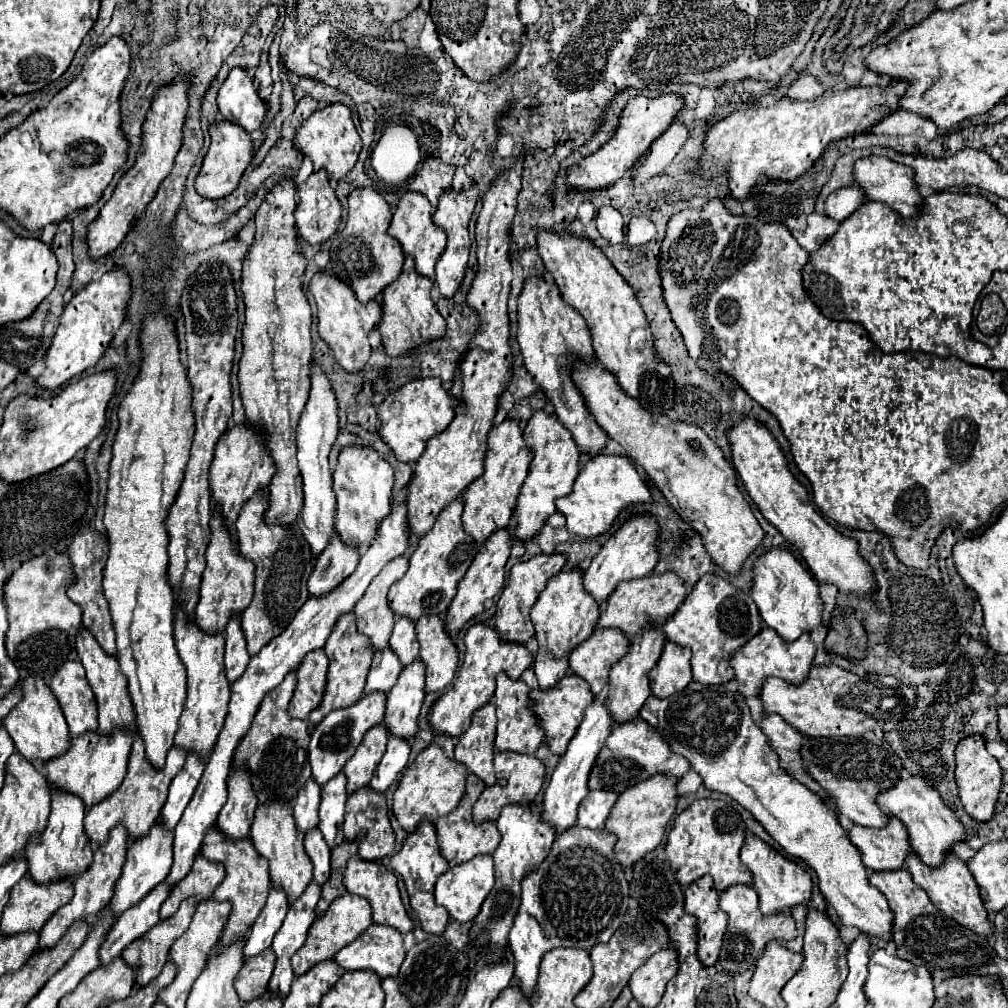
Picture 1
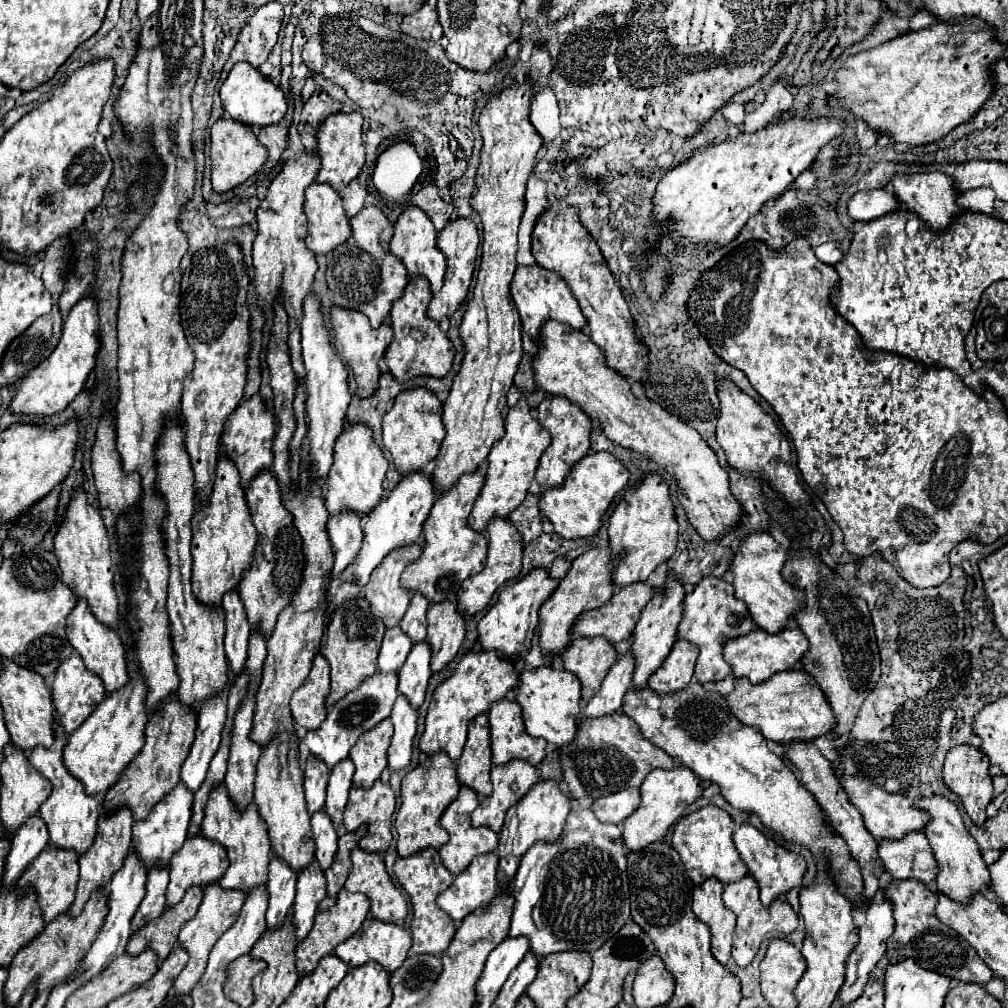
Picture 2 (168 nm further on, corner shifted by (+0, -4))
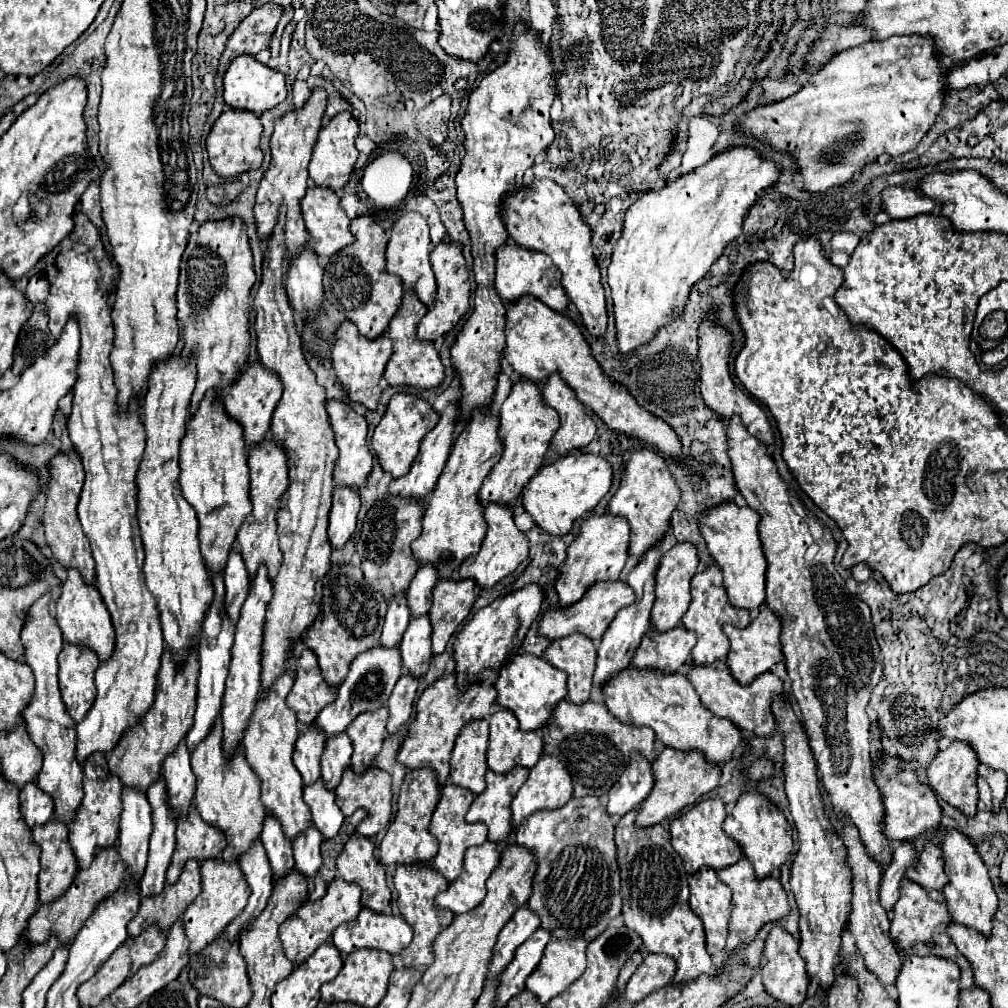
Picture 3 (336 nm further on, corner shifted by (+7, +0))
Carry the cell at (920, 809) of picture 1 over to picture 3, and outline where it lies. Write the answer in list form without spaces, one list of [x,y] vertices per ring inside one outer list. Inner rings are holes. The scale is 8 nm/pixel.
[[[939,826],[937,832],[943,832],[943,844],[939,844],[945,860],[945,872],[949,878],[949,884],[943,888],[943,894],[947,898],[947,908],[951,912],[951,918],[963,926],[975,928],[989,936],[993,928],[993,916],[997,910],[997,894],[993,890],[993,884],[987,874],[987,866],[975,852],[975,846],[971,844],[969,836],[965,836],[959,828],[951,826]]]

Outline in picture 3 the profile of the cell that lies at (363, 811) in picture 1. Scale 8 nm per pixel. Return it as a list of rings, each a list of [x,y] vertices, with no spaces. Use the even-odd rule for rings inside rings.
[[[347,768],[343,772],[341,784],[335,788],[335,796],[337,796],[337,804],[343,812],[343,816],[351,816],[359,808],[367,810],[367,818],[357,826],[359,836],[371,838],[371,836],[375,836],[377,832],[381,832],[383,828],[389,826],[389,820],[391,820],[391,814],[393,814],[393,804],[391,804],[393,794],[391,794],[391,776],[385,770],[369,768],[365,774],[357,776],[351,768]]]

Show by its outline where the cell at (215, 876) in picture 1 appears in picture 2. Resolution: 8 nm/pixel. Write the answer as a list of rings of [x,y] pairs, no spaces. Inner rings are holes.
[[[202,834],[190,836],[186,840],[186,844],[182,844],[182,848],[170,860],[170,884],[168,884],[168,892],[166,892],[166,904],[176,906],[184,898],[186,888],[190,888],[194,884],[208,886],[208,884],[218,882],[224,876],[226,868],[228,868],[228,856],[226,856],[226,848],[222,844],[208,840]]]

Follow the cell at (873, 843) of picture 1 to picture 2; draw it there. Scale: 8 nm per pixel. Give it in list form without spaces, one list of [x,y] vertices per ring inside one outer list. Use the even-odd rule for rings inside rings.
[[[910,832],[902,840],[884,840],[878,848],[886,872],[896,880],[914,878],[934,886],[940,872],[924,832]]]

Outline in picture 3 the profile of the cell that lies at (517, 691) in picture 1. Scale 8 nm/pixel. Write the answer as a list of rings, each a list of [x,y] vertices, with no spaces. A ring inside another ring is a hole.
[[[507,708],[497,710],[489,718],[487,764],[493,772],[503,774],[513,766],[533,768],[543,754],[543,740],[537,732],[519,730],[515,714]]]

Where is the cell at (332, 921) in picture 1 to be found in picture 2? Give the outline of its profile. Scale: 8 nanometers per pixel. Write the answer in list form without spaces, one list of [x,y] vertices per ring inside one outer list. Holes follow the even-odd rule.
[[[342,888],[340,894],[338,894],[336,904],[328,910],[318,912],[316,918],[314,918],[314,926],[312,926],[310,934],[302,942],[298,942],[298,946],[296,946],[296,970],[298,970],[298,974],[300,976],[310,974],[318,966],[320,958],[328,956],[342,940],[352,936],[362,926],[368,912],[370,912],[370,900],[366,896],[354,894],[354,892],[348,892],[348,890]]]

